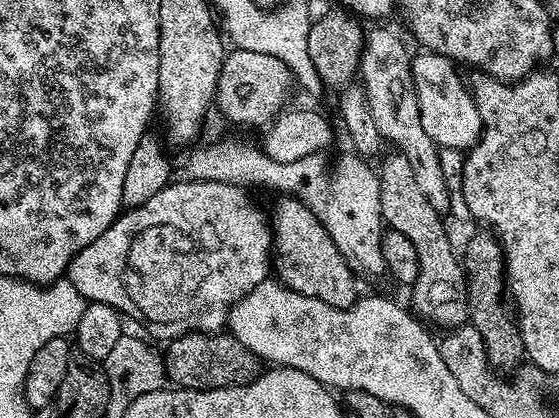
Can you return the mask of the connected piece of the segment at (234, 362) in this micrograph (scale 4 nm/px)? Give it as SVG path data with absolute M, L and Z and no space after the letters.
M189 332L186 336L177 336L168 341L163 357L168 379L178 388L230 388L236 384L250 384L263 371L262 361L243 342L236 340L232 334L210 334L207 332Z

